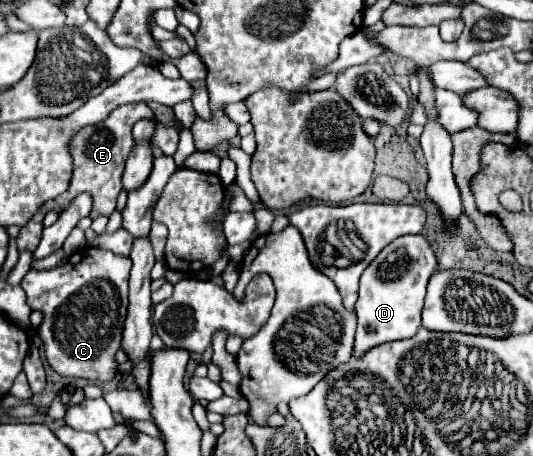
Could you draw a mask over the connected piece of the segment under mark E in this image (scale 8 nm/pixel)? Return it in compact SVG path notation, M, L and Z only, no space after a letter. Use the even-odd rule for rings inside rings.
M131 103L131 105L121 105L119 109L115 109L113 113L109 113L109 117L105 121L99 121L95 125L87 125L83 131L79 131L73 139L71 139L71 153L73 153L73 177L69 181L69 189L65 193L61 193L57 199L47 201L43 207L39 207L39 213L35 217L31 217L31 221L27 225L21 227L19 237L17 237L17 245L19 251L21 249L29 249L33 251L39 245L41 239L41 231L43 231L43 217L49 211L61 211L65 209L75 195L79 193L89 193L93 199L93 209L91 209L91 219L99 217L99 215L111 215L115 211L115 203L117 203L117 195L121 191L121 175L125 169L125 161L131 153L131 147L135 145L135 139L131 135L131 127L135 125L135 121L143 119L143 117L153 117L153 109L147 103Z

